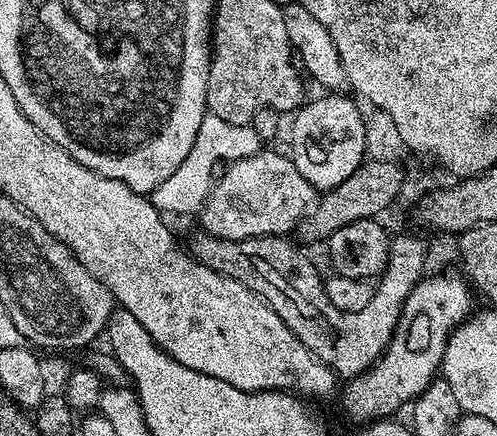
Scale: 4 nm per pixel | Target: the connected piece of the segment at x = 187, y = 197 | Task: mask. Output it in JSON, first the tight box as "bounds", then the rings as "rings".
{"bounds":[152,114,263,216],"rings":[[[206,114],[199,134],[195,138],[195,146],[191,146],[191,154],[187,154],[183,166],[179,166],[179,170],[175,170],[175,174],[171,174],[171,178],[167,178],[167,182],[163,182],[152,192],[153,204],[163,214],[178,212],[179,215],[185,216],[188,212],[200,213],[205,199],[209,196],[209,189],[215,183],[215,173],[218,171],[217,163],[220,160],[225,160],[224,162],[242,160],[262,151],[262,148],[263,142],[259,138],[259,134],[255,134],[252,124],[232,124],[223,122],[223,118],[218,116]]]}

